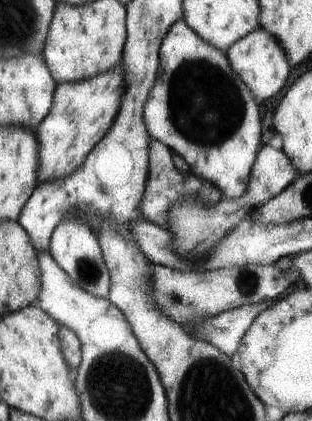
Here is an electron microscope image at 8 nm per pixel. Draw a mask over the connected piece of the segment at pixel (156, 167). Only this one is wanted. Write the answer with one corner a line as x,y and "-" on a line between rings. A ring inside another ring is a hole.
151,140
149,142
149,178
145,182
145,194
139,204
139,214
145,216
147,220
151,220
153,224
163,226
169,206
173,206
181,196
199,196
199,198
203,198
203,204
217,204
224,197
219,192
219,188
215,188
211,182
201,180
193,173
179,172
169,154
169,147
157,140

